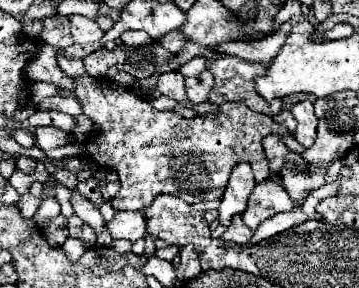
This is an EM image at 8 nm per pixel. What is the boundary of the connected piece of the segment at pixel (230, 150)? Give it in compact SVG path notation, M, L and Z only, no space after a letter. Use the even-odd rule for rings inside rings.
M49 44L37 50L37 56L25 66L25 74L29 82L55 84L59 96L75 94L83 114L97 126L97 136L91 138L85 148L99 166L117 170L119 174L121 190L111 198L115 210L147 208L159 194L171 194L189 204L221 200L229 174L239 162L265 158L261 142L267 134L291 136L291 132L271 116L251 112L241 102L221 104L217 112L195 118L183 118L177 112L159 112L151 106L149 98L137 96L131 88L119 86L109 78L71 78L63 74ZM219 128L229 130L219 132Z

